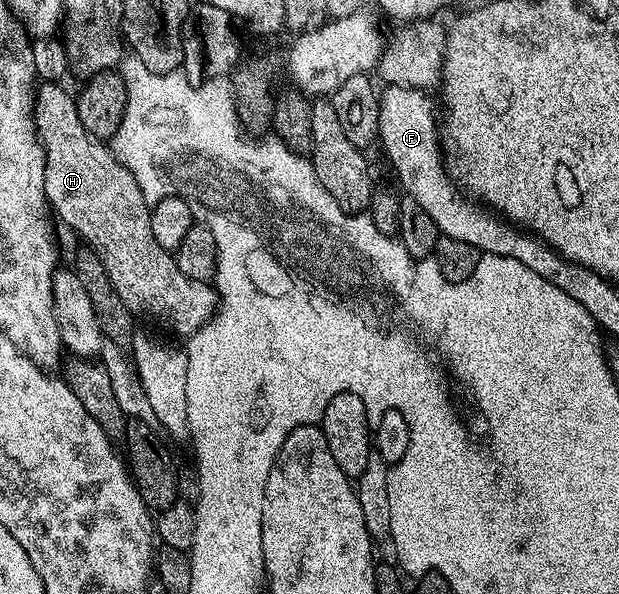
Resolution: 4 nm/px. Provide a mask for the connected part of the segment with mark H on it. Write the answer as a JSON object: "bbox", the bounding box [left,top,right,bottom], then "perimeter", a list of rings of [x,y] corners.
{"bbox":[36,82,218,336],"perimeter":[[[44,82],[36,90],[36,132],[44,146],[44,190],[51,209],[70,229],[80,233],[85,247],[99,256],[110,276],[110,284],[114,284],[116,294],[122,296],[131,310],[139,313],[141,310],[146,317],[153,318],[160,326],[169,326],[176,334],[191,336],[194,331],[201,330],[218,309],[215,285],[190,280],[190,276],[178,268],[173,251],[162,248],[162,244],[154,240],[154,231],[150,228],[150,203],[142,196],[138,180],[134,180],[132,173],[117,160],[107,141],[86,132],[82,120],[78,120],[75,97],[62,87]]]}

